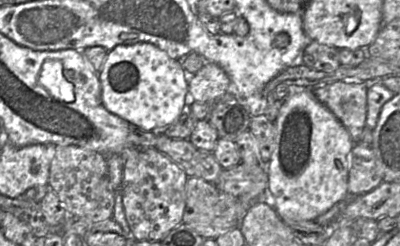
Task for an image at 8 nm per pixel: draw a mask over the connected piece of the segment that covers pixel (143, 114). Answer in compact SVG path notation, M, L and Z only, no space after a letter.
M151 43L116 46L108 52L98 77L103 106L143 131L163 134L163 130L187 110L189 89L181 60L170 58Z

